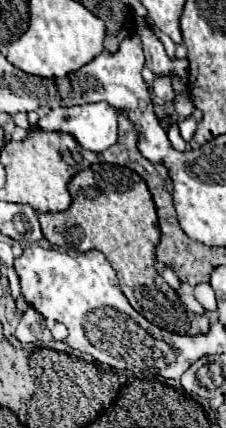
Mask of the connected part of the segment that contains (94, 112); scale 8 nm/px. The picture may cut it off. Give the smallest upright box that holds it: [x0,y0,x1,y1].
[33,102,119,152]

